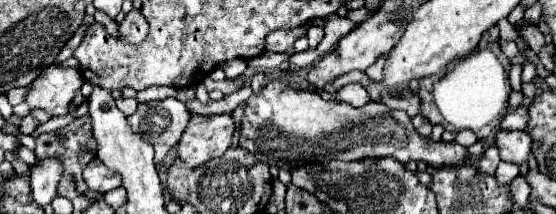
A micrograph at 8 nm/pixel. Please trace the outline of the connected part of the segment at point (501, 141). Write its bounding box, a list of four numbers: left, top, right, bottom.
[495,129,531,165]

